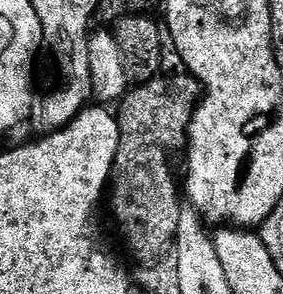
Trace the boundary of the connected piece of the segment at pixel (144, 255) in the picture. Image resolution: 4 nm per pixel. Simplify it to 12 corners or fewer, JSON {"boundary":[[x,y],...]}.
{"boundary":[[158,75],[119,105],[113,217],[141,263],[176,239],[169,153],[196,77]]}

